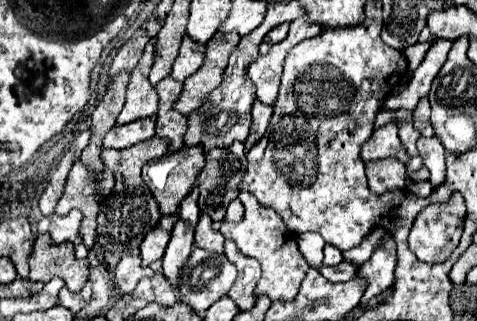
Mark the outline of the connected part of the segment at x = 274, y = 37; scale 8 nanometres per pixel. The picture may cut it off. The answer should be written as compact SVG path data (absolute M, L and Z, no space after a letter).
M278 25L278 27L274 27L274 29L264 37L264 43L266 43L266 45L280 43L286 35L288 35L288 25Z

